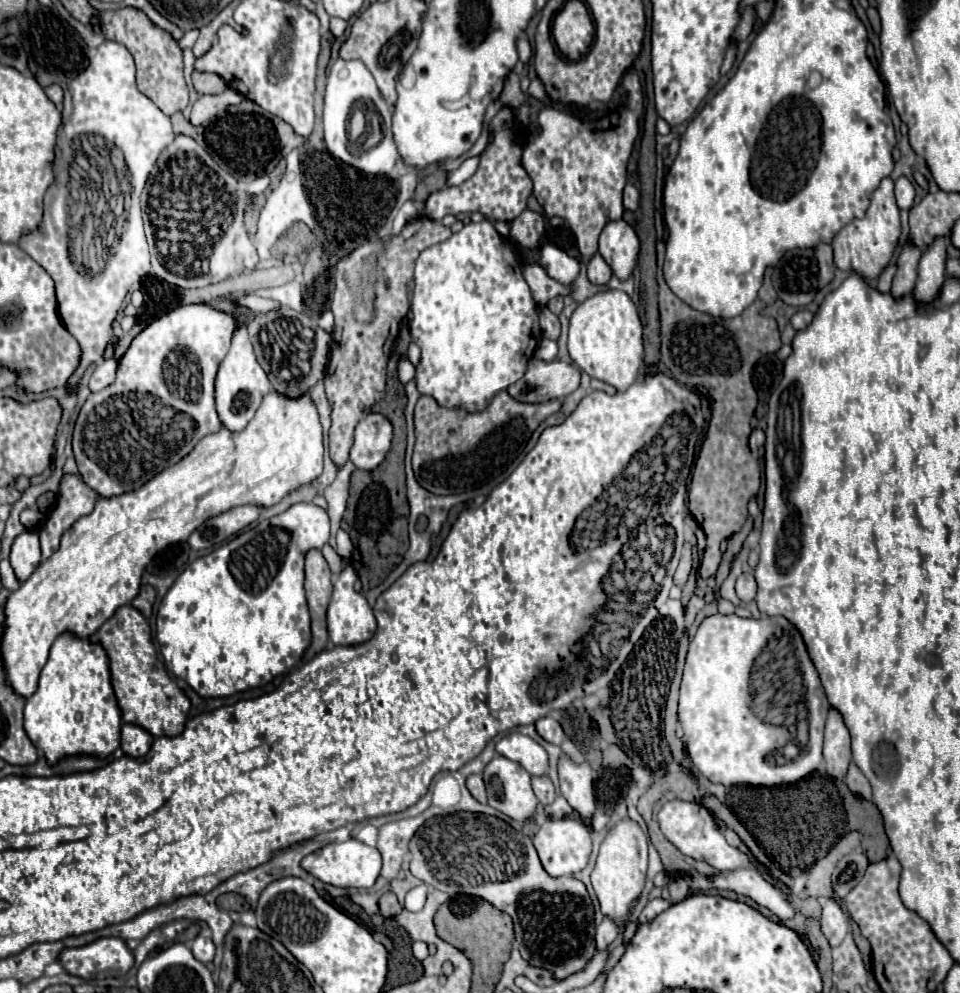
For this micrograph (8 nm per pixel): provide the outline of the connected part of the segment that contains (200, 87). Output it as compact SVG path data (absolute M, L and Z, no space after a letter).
M192 73L192 85L200 95L218 95L222 91L226 91L226 83L222 81L222 77L214 75L214 73Z

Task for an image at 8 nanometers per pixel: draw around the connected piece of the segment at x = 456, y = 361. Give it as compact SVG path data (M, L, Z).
M490 221L468 223L450 239L420 253L414 281L410 335L422 353L414 377L418 393L434 397L446 409L464 409L468 413L486 409L498 391L524 377L526 365L542 339L538 305L522 277L520 261Z

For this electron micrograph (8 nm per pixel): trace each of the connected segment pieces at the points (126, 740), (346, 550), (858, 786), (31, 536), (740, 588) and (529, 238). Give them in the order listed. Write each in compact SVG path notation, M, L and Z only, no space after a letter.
M124 723L122 725L122 751L130 757L142 757L150 751L150 745L152 745L154 737L144 731L142 727L138 725L132 725L132 723Z
M338 531L338 535L336 535L336 539L338 539L338 545L336 545L336 551L338 551L338 555L342 557L342 559L350 559L350 555L352 555L352 543L350 543L350 537L348 537L348 533L346 531Z
M852 763L850 769L848 769L848 775L846 775L846 785L852 793L860 795L862 799L870 801L872 799L872 787L868 783L868 779L862 775L862 771Z
M22 531L14 539L10 551L10 563L20 583L26 581L30 573L34 573L34 569L40 563L40 539L36 531Z
M742 573L736 581L736 595L742 603L750 603L756 597L756 581L754 575L750 573Z
M524 209L510 227L510 237L522 247L540 249L540 239L544 233L544 218L536 211Z

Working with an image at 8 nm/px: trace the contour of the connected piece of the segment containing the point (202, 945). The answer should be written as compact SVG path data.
M198 935L198 937L194 939L192 953L194 953L194 957L198 957L198 961L202 961L202 963L210 963L210 961L214 959L214 953L216 953L212 939L204 939L202 935Z

